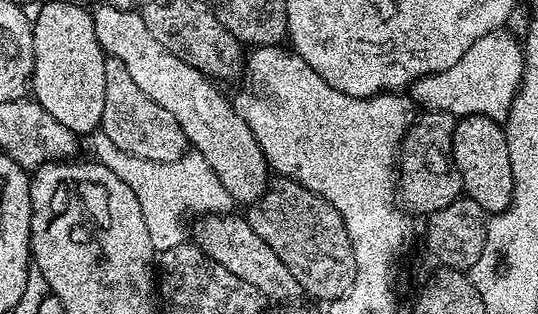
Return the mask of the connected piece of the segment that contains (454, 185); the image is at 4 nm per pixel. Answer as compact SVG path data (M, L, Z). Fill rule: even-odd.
M428 111L417 116L408 128L398 154L398 201L409 214L442 211L464 193L463 180L452 158L457 120L454 114Z

